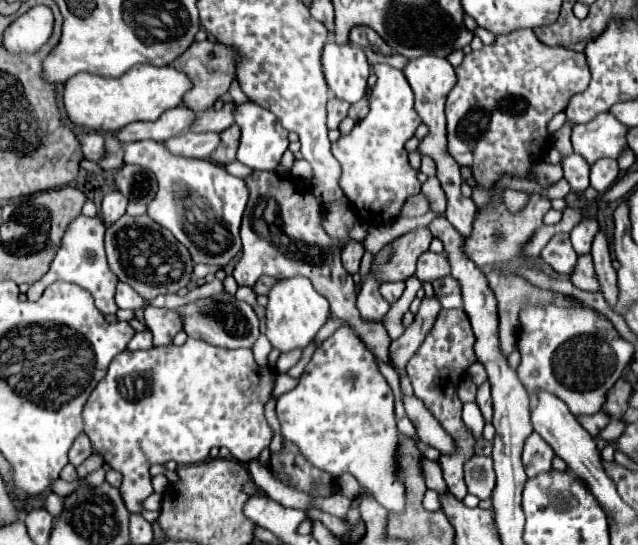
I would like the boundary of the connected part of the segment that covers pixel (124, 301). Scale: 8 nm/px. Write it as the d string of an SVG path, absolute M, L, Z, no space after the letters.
M123 281L117 283L117 293L115 293L115 303L119 309L141 309L145 301L133 291L131 285L125 285Z

